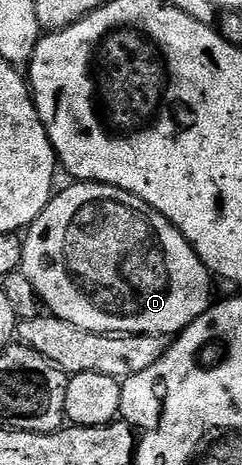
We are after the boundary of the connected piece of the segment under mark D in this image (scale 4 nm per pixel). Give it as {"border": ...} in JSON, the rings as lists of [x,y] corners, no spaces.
{"border":[[[71,182],[64,192],[52,195],[22,241],[21,271],[28,276],[46,311],[81,330],[171,338],[201,318],[213,303],[212,273],[191,249],[191,243],[153,206],[117,186]]]}

